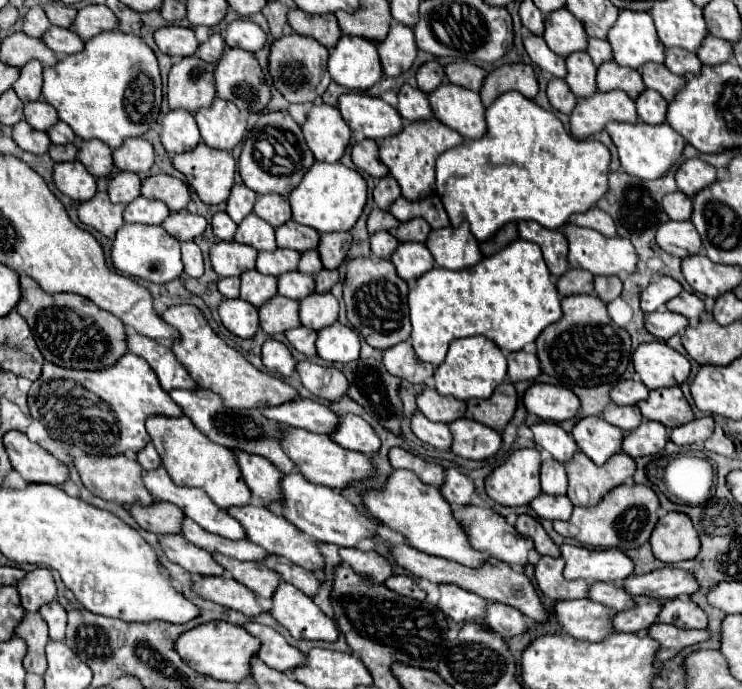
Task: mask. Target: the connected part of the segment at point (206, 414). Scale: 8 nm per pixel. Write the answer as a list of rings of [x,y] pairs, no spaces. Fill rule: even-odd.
[[[176,389],[176,391],[170,391],[170,397],[184,409],[184,413],[192,419],[192,423],[210,441],[214,441],[214,443],[218,443],[226,449],[238,449],[238,451],[244,451],[244,453],[250,453],[250,455],[262,455],[262,457],[270,459],[270,463],[274,463],[276,469],[282,475],[288,475],[288,473],[296,471],[296,463],[292,463],[292,459],[284,453],[284,449],[280,445],[282,425],[264,417],[258,409],[224,407],[222,399],[208,389],[196,389],[196,391]]]

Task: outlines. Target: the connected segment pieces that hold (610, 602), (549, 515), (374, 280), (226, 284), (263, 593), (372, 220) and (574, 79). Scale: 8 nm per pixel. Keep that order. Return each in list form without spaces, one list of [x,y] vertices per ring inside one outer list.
[[[592,583],[590,591],[588,591],[588,599],[598,601],[616,611],[628,611],[628,607],[632,607],[634,597],[630,593],[626,593],[624,587],[616,587],[612,583]]]
[[[538,495],[538,499],[534,499],[530,503],[530,507],[538,513],[538,517],[542,519],[548,519],[548,521],[556,521],[556,519],[568,519],[572,515],[572,509],[574,505],[570,503],[570,499],[566,495],[558,497],[558,495]]]
[[[356,257],[346,265],[346,279],[342,285],[346,317],[354,331],[366,339],[374,349],[388,349],[400,341],[410,339],[408,319],[408,283],[396,275],[392,261],[378,257]]]
[[[238,277],[220,279],[220,281],[218,281],[218,291],[220,291],[226,299],[238,297],[238,293],[240,293],[240,279],[238,279]]]
[[[214,555],[214,559],[228,571],[230,577],[246,585],[250,591],[254,591],[260,597],[272,597],[276,593],[276,587],[280,585],[282,577],[264,567],[264,563],[252,563],[252,561],[238,561],[224,555]]]
[[[374,207],[374,209],[370,211],[370,215],[368,215],[366,225],[368,225],[368,233],[372,235],[372,233],[376,233],[376,231],[380,231],[380,229],[388,231],[388,229],[396,227],[396,225],[398,225],[398,221],[396,221],[388,211],[382,211],[382,209]]]
[[[572,53],[566,57],[566,83],[578,99],[594,95],[596,87],[596,67],[588,53]]]

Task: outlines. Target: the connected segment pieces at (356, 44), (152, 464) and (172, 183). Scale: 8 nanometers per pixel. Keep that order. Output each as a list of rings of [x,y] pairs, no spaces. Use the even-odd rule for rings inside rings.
[[[342,35],[340,41],[336,43],[336,47],[330,49],[328,71],[330,71],[332,79],[338,85],[342,85],[342,87],[348,87],[352,91],[366,91],[366,89],[370,89],[382,77],[382,65],[380,65],[380,59],[378,59],[376,45],[372,41],[368,41],[368,39],[362,39],[362,37]]]
[[[148,443],[146,449],[142,449],[142,451],[138,453],[138,463],[144,467],[144,471],[152,471],[152,469],[156,469],[156,467],[162,465],[162,459],[160,459],[160,455],[158,455],[158,451],[154,449],[152,443]]]
[[[150,175],[142,179],[140,193],[146,199],[158,199],[168,205],[170,211],[182,211],[190,203],[190,189],[184,181],[170,175]]]

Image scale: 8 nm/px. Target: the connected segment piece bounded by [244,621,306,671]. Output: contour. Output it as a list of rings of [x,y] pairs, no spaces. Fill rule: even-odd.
[[[256,621],[244,625],[246,631],[262,641],[262,649],[258,651],[258,657],[276,671],[292,671],[298,665],[306,663],[306,655],[300,653],[296,647],[288,645],[288,641],[274,629],[260,625]]]

